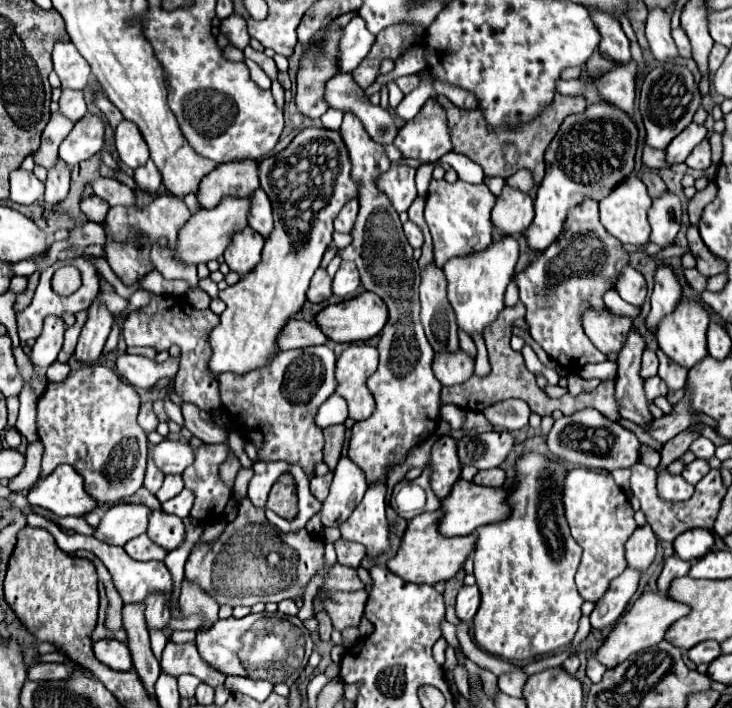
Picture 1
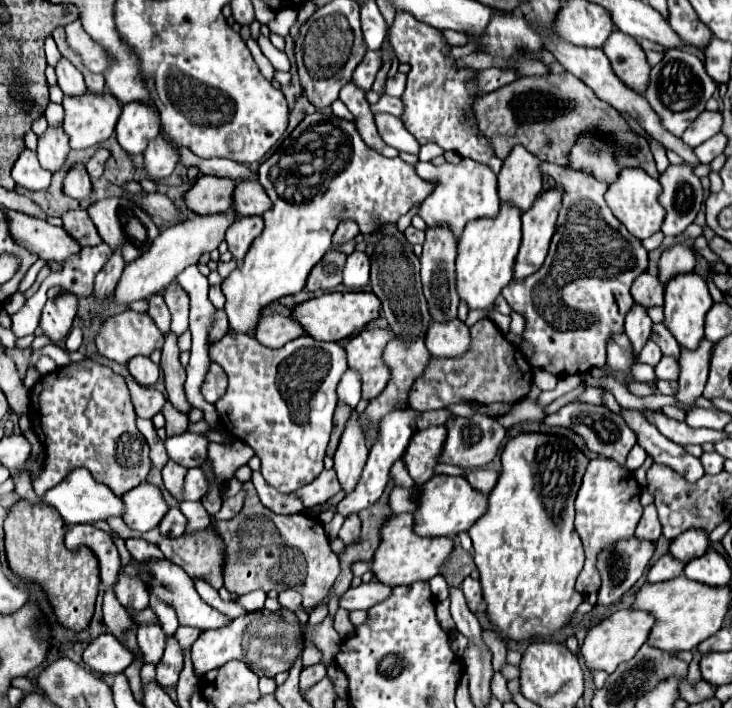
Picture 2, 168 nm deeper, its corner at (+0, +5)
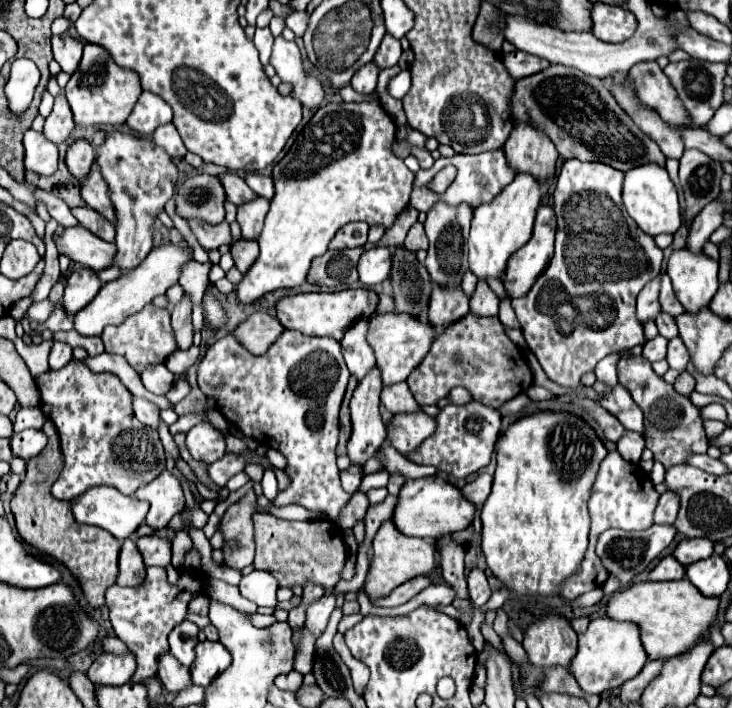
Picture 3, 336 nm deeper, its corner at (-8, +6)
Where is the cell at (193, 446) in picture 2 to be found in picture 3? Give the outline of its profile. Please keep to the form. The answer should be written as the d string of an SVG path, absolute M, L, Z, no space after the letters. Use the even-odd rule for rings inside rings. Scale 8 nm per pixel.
M202 421L188 431L186 445L196 461L214 463L226 455L224 435L218 429L214 429L208 421Z

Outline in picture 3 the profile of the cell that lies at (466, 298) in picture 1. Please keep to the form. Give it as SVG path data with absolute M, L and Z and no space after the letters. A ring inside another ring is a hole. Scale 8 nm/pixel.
M518 173L510 185L506 185L498 197L494 197L488 205L480 205L480 209L474 211L472 229L470 229L470 271L478 279L496 277L500 279L506 271L508 257L518 251L522 245L528 243L532 237L532 225L536 211L542 203L542 197L548 193L548 185L540 185L532 175Z

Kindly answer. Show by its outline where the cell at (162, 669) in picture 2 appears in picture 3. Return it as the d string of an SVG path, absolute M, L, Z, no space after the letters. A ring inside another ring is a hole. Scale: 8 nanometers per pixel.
M184 619L182 623L178 623L172 633L168 635L168 643L170 643L170 653L186 667L192 665L194 661L194 647L198 643L198 625Z

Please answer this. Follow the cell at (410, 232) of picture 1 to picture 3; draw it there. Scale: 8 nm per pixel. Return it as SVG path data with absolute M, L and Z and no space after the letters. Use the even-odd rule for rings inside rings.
M414 223L406 235L406 241L404 241L404 247L408 251L420 251L420 249L428 249L428 239L426 239L426 233L424 233L424 227L422 223Z

